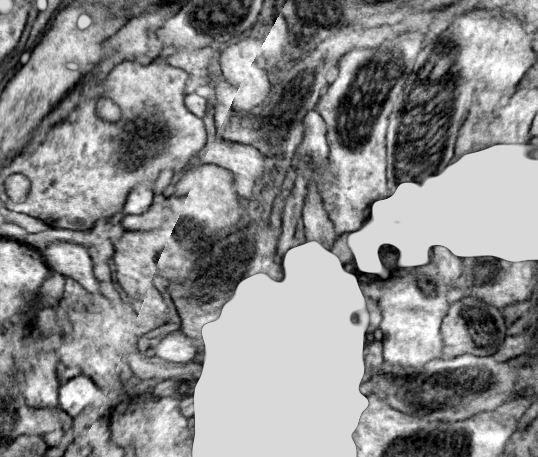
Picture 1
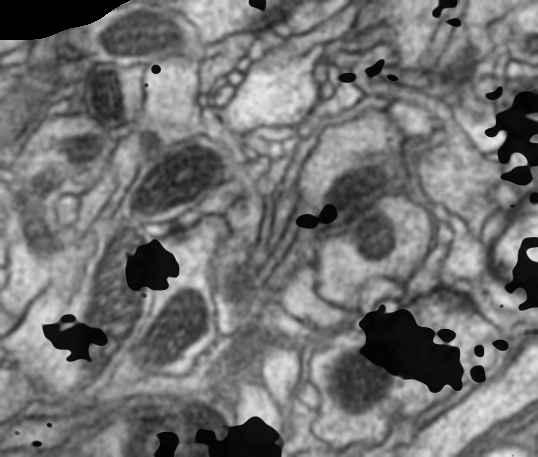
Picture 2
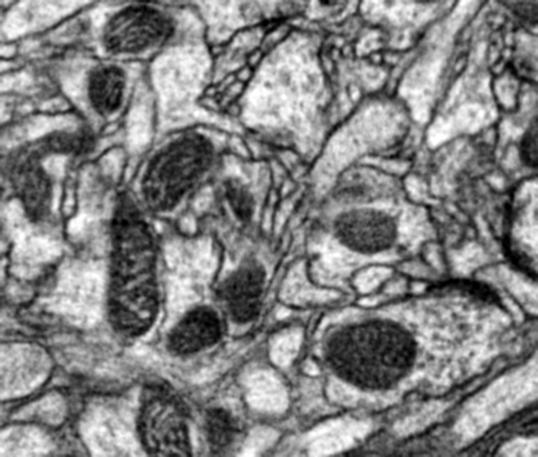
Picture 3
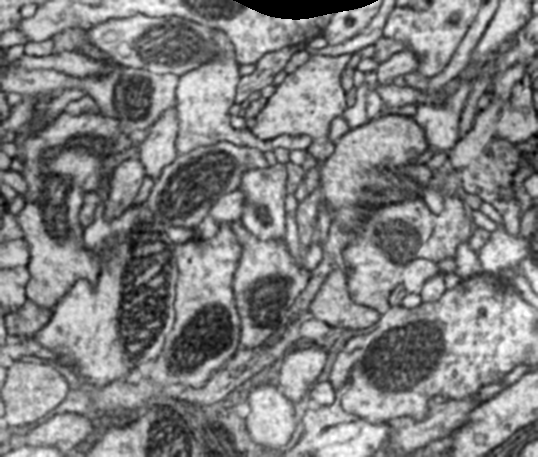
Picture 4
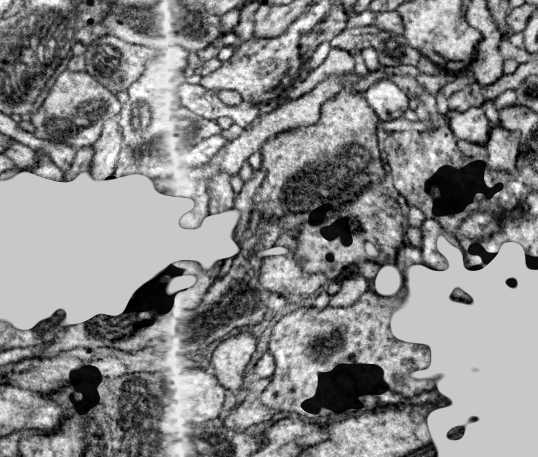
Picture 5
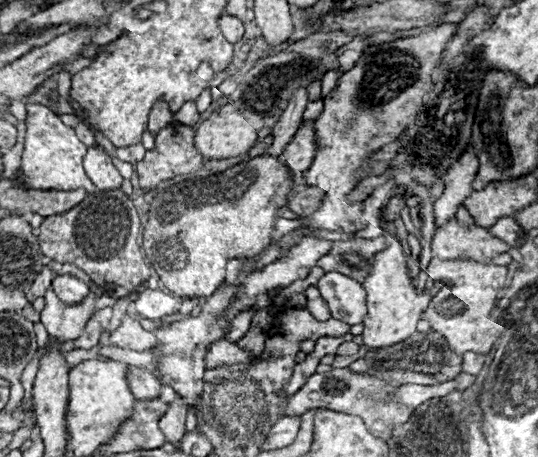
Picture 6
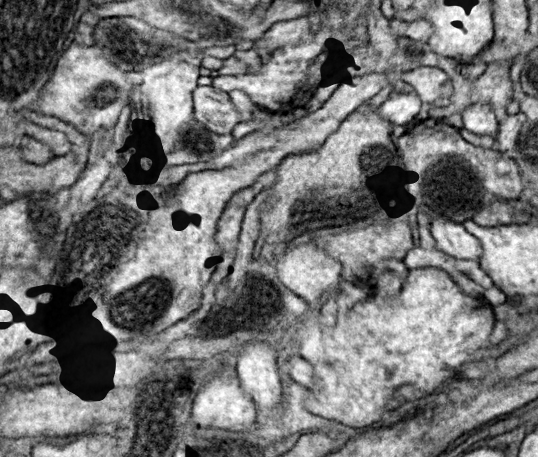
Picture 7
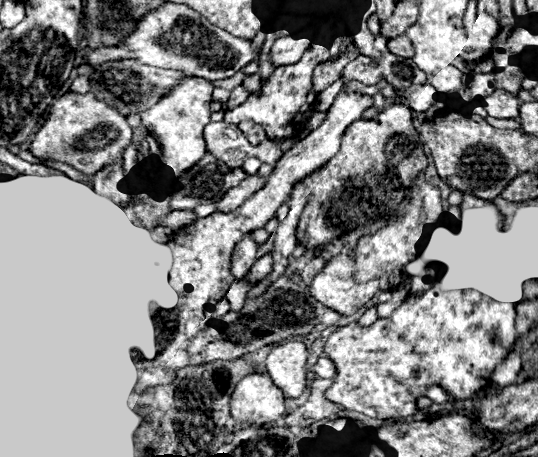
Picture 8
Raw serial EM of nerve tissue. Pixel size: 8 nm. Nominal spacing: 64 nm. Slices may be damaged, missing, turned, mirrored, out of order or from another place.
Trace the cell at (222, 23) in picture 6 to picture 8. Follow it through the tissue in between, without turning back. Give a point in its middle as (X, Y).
(325, 369)

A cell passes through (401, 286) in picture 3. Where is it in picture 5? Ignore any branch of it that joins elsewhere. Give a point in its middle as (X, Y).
(352, 289)

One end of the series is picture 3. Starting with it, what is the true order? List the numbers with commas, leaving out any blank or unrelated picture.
3, 4, 2, 1, 5, 8, 7, 6

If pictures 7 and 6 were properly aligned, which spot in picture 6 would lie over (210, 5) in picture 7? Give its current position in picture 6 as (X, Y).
(353, 405)

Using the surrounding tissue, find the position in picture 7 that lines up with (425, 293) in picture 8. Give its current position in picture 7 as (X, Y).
(393, 292)

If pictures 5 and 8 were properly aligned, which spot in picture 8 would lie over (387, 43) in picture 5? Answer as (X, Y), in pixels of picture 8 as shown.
(396, 66)

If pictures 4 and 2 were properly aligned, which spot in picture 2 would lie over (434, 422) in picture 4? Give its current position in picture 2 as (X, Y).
(393, 441)

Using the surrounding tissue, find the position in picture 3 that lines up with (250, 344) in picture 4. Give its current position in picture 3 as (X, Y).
(237, 336)

